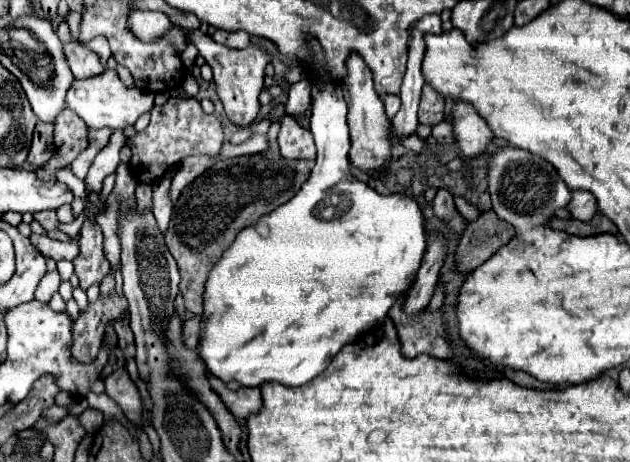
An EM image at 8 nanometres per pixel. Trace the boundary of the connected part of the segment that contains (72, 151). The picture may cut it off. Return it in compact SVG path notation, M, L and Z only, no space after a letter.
M69 108L59 112L55 120L53 146L55 146L55 154L51 162L47 162L47 166L37 172L37 176L45 182L55 180L55 170L69 166L77 158L77 154L87 146L87 128L83 120L79 120L79 116Z

